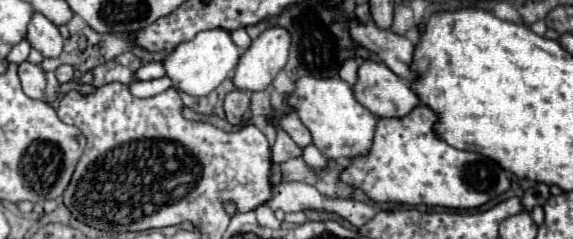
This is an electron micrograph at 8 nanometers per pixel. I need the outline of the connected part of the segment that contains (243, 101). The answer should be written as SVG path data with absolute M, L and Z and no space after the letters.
M233 90L233 92L229 92L229 94L225 96L223 108L225 108L225 116L227 116L227 122L229 122L229 124L233 124L233 126L241 124L241 118L243 118L243 114L245 114L247 108L249 108L249 94L243 92L243 90Z

